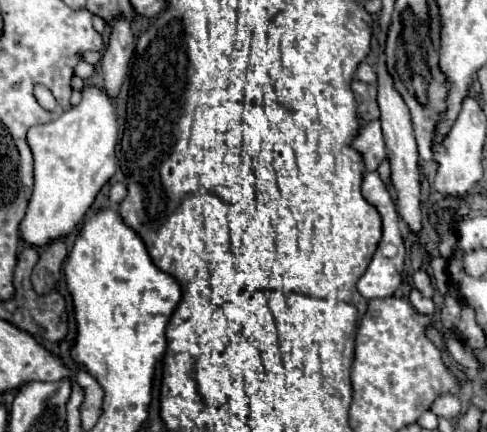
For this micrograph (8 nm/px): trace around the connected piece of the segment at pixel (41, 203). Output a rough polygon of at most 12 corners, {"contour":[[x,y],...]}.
{"contour":[[112,99],[30,127],[34,189],[20,237],[76,229],[116,173]]}

